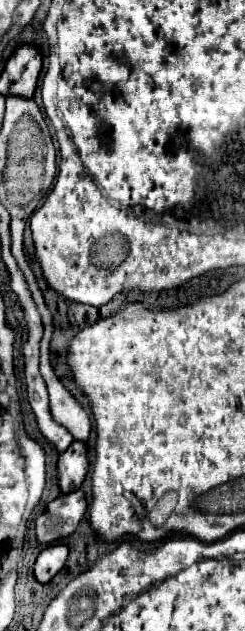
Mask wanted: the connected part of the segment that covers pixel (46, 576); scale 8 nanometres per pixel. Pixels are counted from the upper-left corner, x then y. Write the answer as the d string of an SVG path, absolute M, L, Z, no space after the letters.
M63 543L45 547L41 551L41 555L37 557L37 561L35 561L35 577L37 577L37 581L41 581L41 583L51 581L51 577L57 575L63 569L67 557L69 557L69 547L63 545Z

